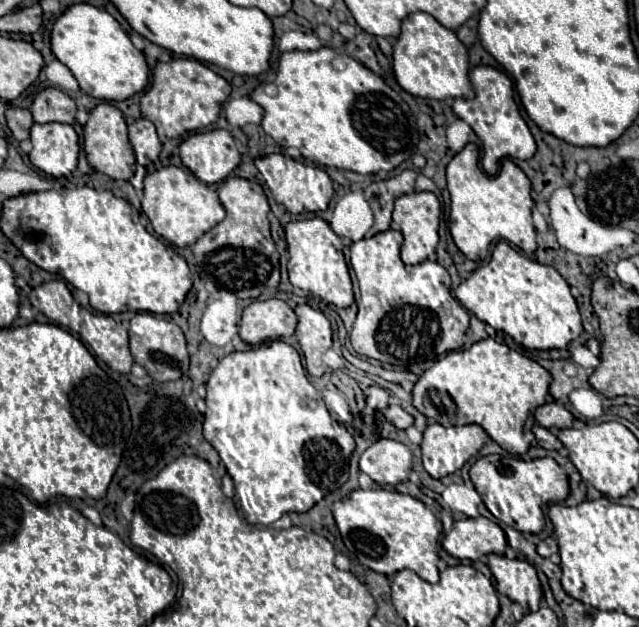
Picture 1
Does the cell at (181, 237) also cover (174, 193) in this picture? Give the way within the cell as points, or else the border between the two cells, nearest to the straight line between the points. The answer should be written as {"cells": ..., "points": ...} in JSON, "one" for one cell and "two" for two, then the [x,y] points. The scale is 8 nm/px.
{"cells":"one","points":[[170,214]]}

